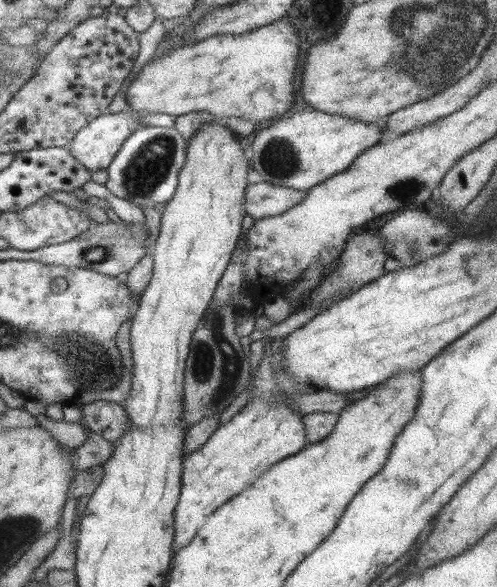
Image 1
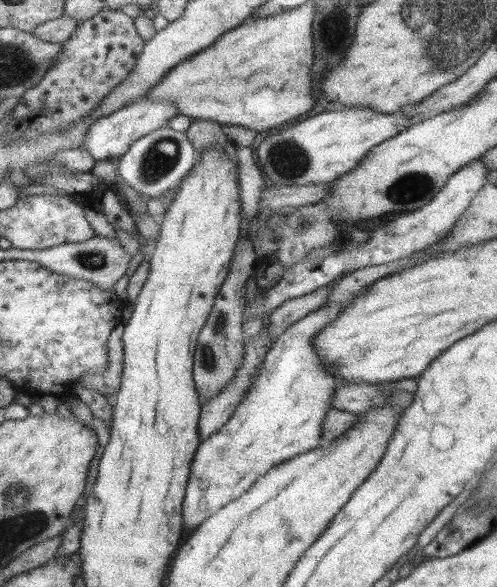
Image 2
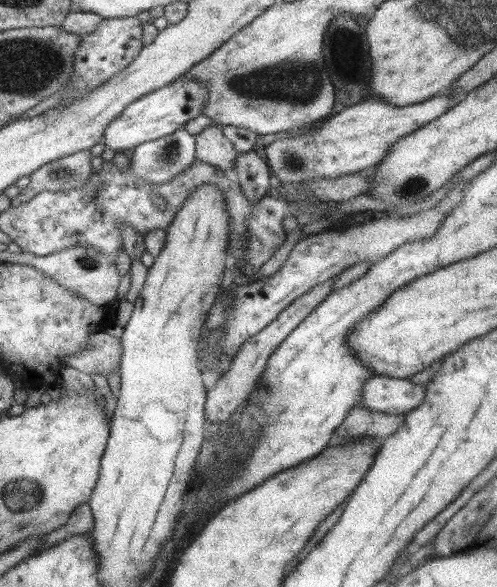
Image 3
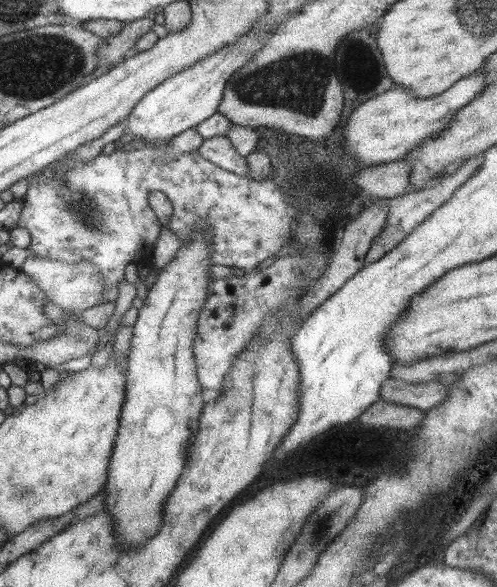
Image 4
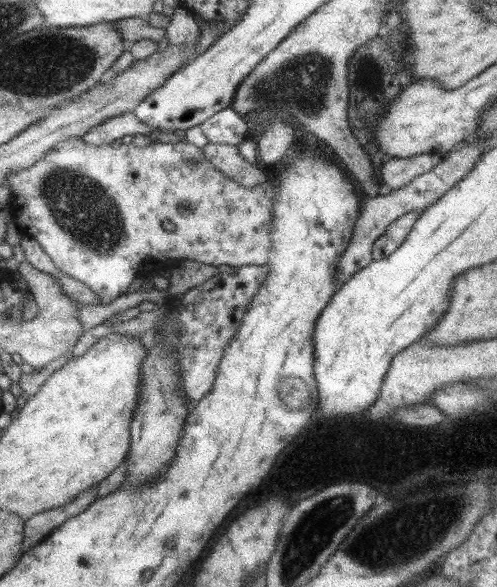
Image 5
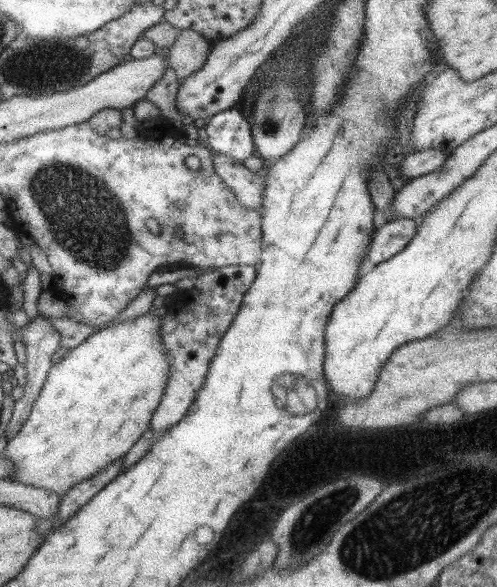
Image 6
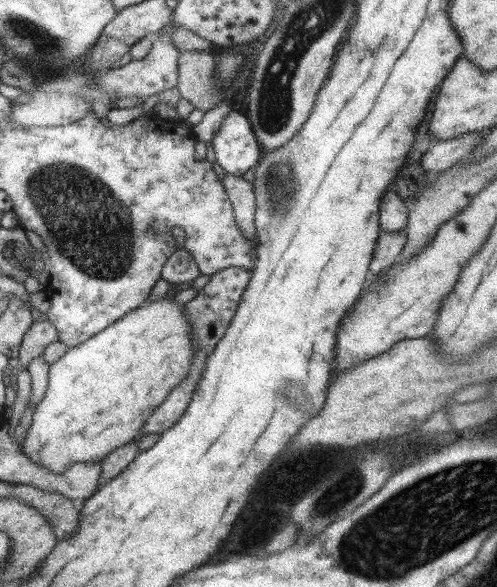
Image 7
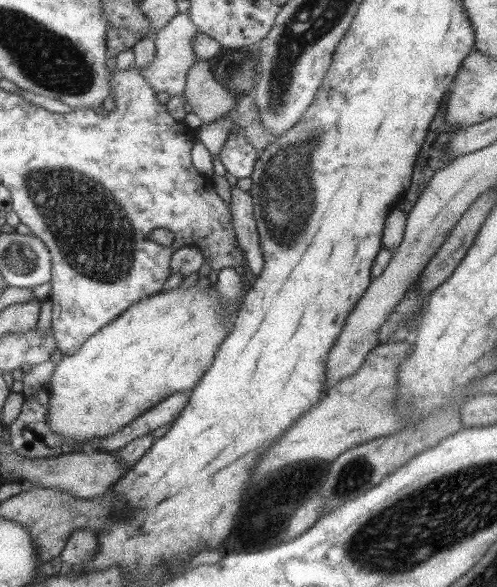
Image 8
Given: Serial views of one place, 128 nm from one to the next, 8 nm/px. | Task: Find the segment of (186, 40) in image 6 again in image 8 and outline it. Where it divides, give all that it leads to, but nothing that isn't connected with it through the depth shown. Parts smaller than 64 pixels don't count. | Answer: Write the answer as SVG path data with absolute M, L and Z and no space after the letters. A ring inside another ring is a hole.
M198 59L190 68L183 96L202 118L203 124L224 118L224 114L228 114L236 104L232 92L214 78L210 59Z

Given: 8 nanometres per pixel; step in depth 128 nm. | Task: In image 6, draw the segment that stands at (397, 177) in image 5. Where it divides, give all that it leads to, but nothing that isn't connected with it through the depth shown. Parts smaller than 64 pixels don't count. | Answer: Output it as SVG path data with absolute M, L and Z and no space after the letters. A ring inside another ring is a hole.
M424 149L416 150L414 153L405 156L400 164L400 175L406 183L409 179L419 178L432 172L438 171L451 150L445 149Z

